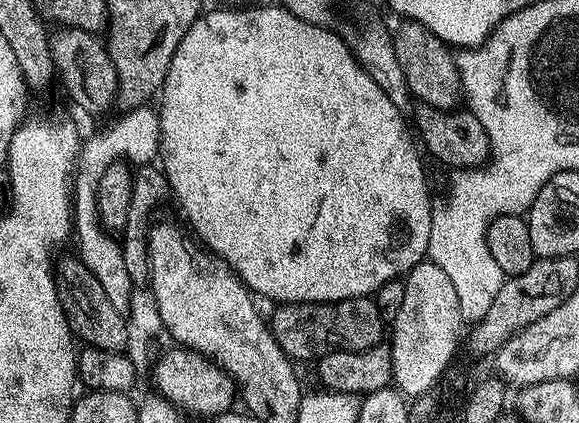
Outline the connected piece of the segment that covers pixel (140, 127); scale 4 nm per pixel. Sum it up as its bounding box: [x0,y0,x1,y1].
[73,105,161,200]

